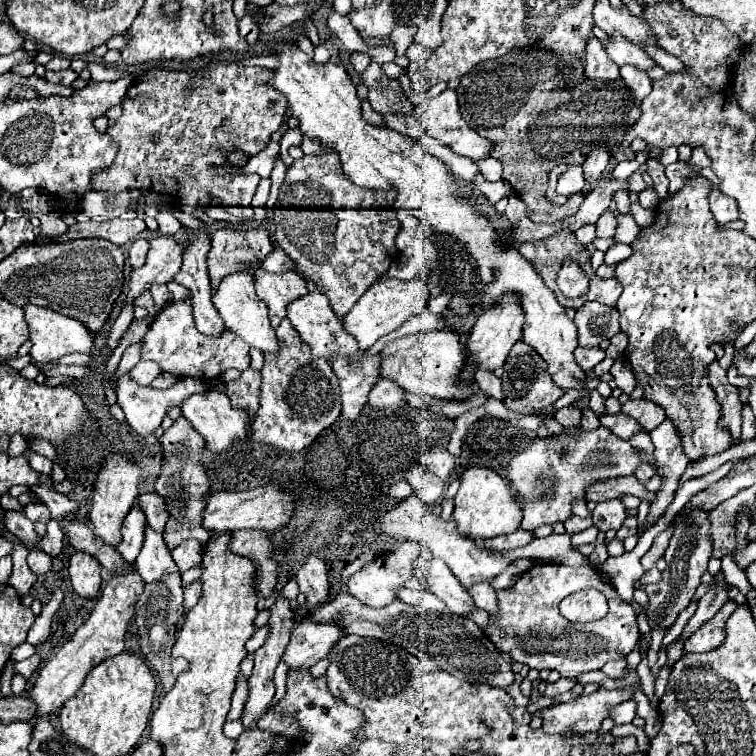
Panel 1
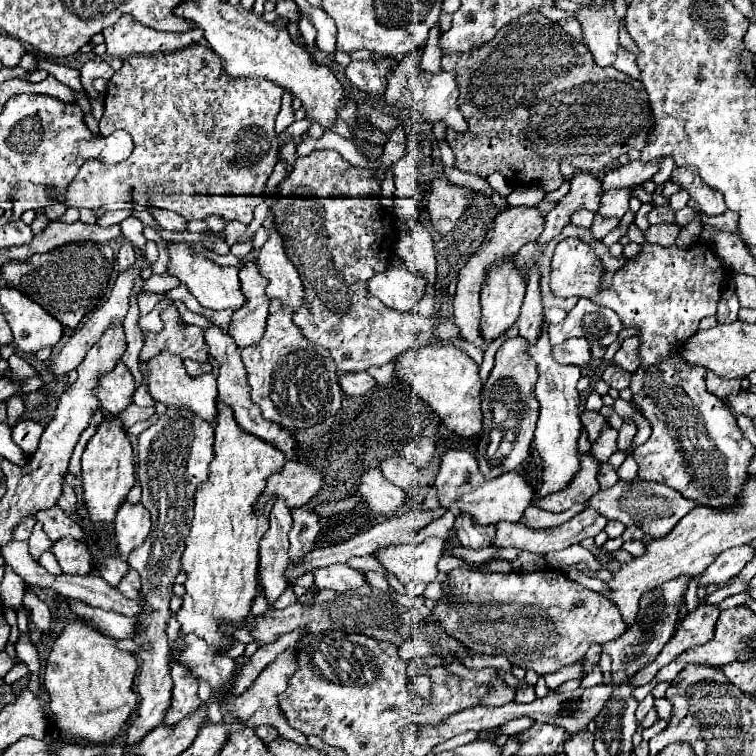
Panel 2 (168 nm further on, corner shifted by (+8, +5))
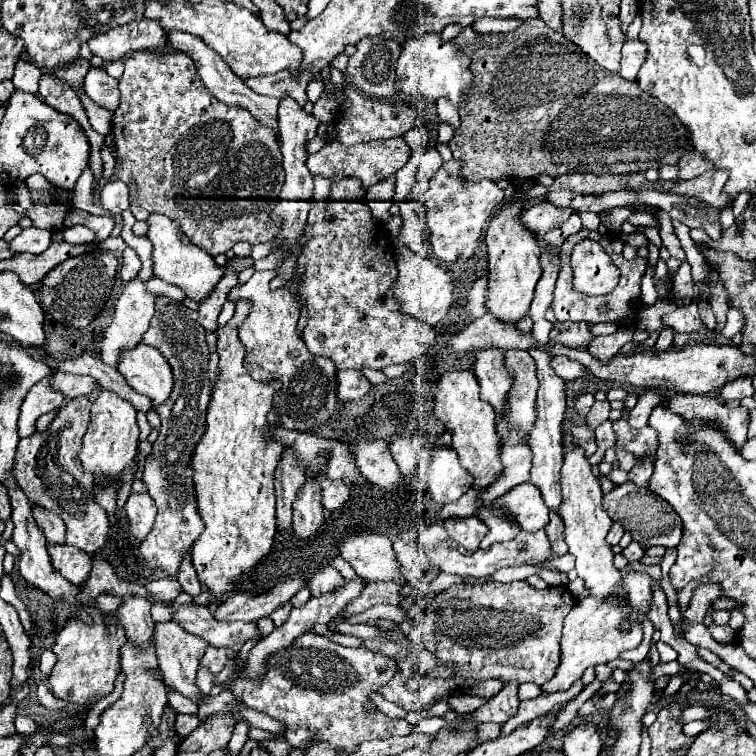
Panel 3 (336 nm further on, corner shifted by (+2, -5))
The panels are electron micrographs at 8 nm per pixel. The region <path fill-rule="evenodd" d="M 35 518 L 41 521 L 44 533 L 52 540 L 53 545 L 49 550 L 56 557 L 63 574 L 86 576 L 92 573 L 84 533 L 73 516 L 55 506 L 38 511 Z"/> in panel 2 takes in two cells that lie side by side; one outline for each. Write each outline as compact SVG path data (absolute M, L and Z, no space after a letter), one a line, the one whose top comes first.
M51 507L35 513L37 521L41 521L44 526L44 533L52 542L59 541L65 537L71 537L76 540L83 540L84 533L80 524L75 521L73 516L65 513L60 507Z
M65 537L53 542L49 550L56 557L63 574L86 576L92 573L90 552L84 540Z

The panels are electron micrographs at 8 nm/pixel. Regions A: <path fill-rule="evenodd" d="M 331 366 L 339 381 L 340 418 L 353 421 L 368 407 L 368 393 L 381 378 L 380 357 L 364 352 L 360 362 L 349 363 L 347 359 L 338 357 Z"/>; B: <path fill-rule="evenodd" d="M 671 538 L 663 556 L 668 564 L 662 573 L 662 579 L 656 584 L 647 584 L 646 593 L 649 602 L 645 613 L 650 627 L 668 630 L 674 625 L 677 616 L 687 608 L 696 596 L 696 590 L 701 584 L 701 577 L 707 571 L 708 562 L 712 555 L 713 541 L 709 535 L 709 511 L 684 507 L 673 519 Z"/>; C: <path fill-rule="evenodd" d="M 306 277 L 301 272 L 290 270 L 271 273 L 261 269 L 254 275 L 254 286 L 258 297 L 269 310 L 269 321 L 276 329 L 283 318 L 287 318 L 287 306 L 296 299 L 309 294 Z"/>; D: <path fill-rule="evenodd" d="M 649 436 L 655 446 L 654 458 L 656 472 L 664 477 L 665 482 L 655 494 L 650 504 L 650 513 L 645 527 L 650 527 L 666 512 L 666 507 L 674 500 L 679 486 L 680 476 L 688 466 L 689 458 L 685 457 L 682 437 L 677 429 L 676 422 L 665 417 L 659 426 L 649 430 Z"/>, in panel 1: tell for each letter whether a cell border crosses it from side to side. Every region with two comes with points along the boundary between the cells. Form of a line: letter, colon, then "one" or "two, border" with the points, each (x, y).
A: one
B: one
C: one
D: one

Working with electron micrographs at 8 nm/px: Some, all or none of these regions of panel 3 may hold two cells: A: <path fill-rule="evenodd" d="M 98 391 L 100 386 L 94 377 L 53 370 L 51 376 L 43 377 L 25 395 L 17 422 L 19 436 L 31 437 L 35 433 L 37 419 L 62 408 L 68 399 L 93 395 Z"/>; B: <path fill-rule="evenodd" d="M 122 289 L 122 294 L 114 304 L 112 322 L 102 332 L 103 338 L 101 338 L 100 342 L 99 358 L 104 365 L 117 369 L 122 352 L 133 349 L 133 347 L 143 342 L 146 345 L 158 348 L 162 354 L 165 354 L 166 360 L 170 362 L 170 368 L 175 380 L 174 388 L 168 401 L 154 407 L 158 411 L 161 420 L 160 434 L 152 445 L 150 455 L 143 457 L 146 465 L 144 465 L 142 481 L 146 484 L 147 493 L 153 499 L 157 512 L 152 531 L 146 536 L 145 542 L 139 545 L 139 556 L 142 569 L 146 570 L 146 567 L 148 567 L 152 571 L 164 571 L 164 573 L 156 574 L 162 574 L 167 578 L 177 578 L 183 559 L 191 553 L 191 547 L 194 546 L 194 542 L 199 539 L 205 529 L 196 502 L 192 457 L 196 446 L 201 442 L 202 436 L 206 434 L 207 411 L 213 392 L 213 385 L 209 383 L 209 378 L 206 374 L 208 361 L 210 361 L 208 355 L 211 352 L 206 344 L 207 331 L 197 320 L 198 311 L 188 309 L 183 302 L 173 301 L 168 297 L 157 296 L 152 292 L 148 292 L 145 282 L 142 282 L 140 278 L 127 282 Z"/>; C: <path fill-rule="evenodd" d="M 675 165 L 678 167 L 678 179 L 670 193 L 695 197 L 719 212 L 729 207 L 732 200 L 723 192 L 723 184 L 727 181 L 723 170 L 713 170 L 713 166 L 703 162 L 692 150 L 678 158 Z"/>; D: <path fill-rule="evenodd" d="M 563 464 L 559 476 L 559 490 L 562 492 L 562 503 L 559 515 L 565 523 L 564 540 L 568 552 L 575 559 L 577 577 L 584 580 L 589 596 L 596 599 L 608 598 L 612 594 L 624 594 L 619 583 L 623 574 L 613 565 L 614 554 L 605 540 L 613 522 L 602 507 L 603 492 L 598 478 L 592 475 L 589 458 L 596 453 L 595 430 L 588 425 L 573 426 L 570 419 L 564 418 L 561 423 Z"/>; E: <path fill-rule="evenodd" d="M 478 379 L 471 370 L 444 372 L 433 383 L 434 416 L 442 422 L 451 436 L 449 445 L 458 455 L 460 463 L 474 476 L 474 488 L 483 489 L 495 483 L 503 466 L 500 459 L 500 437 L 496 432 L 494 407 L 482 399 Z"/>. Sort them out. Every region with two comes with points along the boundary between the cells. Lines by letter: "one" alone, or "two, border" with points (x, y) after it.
A: two, border (52, 375), (51, 383), (67, 399)
B: two, border (157, 296), (154, 301), (155, 310), (142, 335), (143, 341)
C: two, border (712, 170), (708, 169), (688, 180), (676, 182)
D: two, border (573, 426), (571, 430), (573, 441), (584, 451), (588, 458)
E: one

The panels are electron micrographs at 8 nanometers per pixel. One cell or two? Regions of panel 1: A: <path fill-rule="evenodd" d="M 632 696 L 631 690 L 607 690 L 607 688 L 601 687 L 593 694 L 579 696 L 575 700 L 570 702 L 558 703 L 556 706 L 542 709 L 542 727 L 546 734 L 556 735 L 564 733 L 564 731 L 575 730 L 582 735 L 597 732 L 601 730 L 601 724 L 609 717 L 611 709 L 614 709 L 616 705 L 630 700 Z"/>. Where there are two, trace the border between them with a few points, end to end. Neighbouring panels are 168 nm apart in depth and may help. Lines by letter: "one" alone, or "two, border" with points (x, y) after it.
A: one

